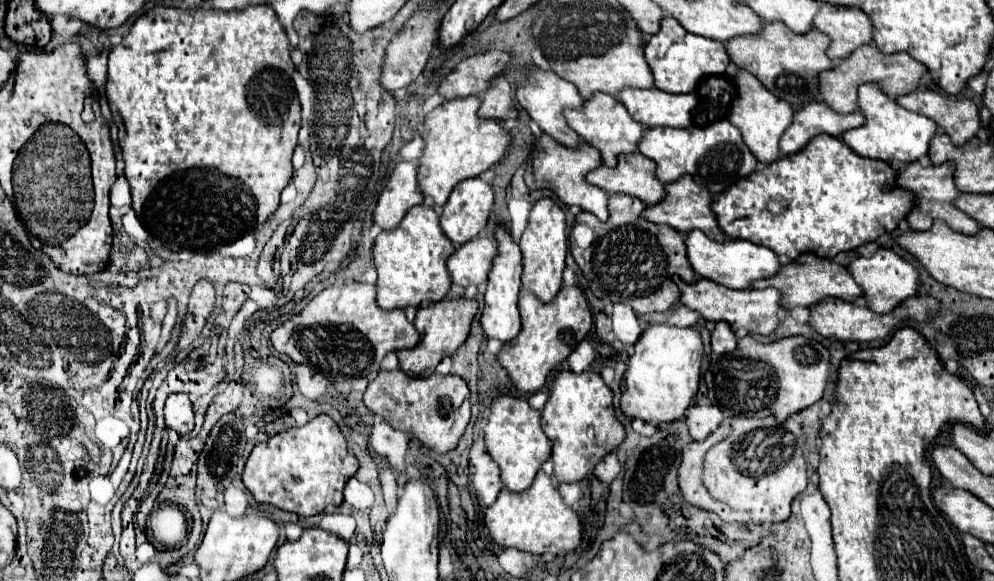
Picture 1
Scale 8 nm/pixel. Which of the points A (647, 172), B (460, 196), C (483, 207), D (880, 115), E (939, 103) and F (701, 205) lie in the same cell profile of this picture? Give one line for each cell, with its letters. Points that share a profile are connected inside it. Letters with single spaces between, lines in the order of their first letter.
A
B C
D
E
F

